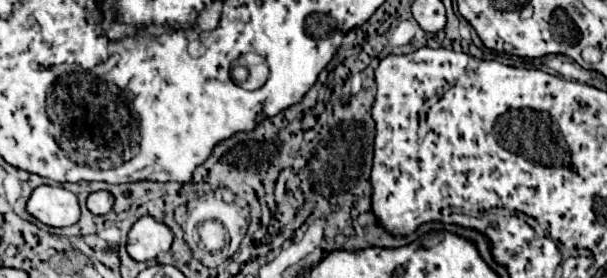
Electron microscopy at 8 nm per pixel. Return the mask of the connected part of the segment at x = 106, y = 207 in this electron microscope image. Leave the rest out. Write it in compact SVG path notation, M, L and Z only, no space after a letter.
M99 190L99 192L89 194L89 198L87 198L87 208L89 208L93 214L107 214L107 212L113 208L113 202L115 202L115 198L111 196L111 192Z

